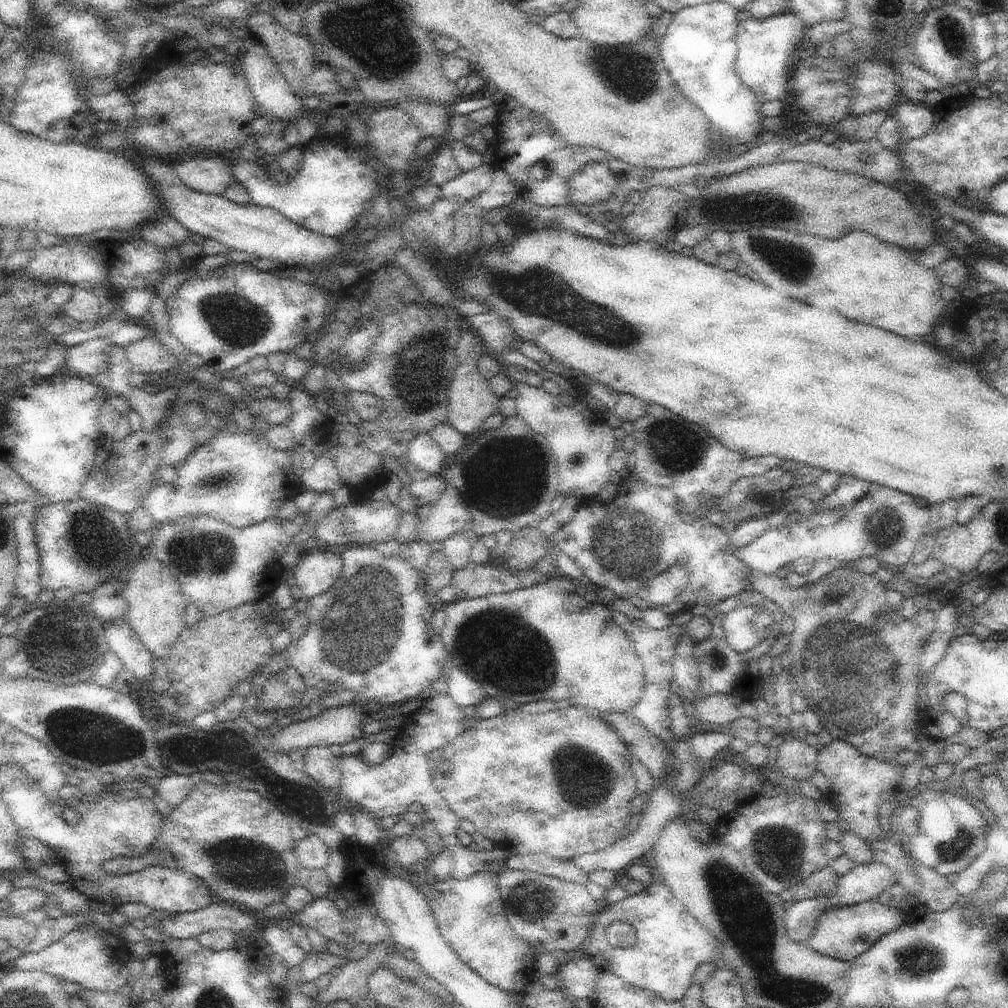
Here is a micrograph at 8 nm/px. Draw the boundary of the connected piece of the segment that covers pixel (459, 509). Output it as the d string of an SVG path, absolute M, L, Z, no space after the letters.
M447 485L438 502L430 507L430 516L419 522L421 538L427 543L439 541L442 544L457 532L472 530L471 514L458 490L450 485Z

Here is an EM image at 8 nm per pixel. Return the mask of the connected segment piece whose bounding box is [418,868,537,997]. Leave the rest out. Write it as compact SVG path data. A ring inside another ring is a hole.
M498 868L498 870L482 870L482 872L477 872L467 879L456 879L448 876L448 879L442 879L441 882L435 880L430 886L423 883L418 886L418 890L429 901L429 907L434 913L443 939L451 946L458 958L463 960L464 964L495 987L509 993L531 997L537 984L535 976L536 952L523 938L520 938L514 932L508 922L504 910L504 901L498 886L500 874L502 874L502 870Z

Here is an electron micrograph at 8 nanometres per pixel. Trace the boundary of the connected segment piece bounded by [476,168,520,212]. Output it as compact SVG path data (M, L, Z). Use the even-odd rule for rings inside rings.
M496 168L490 188L476 200L484 212L512 204L518 197L519 188L506 170Z

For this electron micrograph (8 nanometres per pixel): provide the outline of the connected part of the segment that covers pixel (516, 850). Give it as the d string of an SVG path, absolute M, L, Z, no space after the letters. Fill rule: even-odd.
M569 704L565 709L554 709L554 711L545 713L525 713L518 706L516 709L504 710L498 716L475 721L472 729L466 729L463 733L460 733L460 736L450 741L447 746L432 751L429 754L429 769L435 787L442 794L442 798L452 809L452 812L459 819L470 820L480 834L486 836L488 840L492 840L494 847L505 848L512 855L546 853L559 859L571 860L575 856L602 851L623 837L624 828L631 823L630 808L632 800L637 796L636 777L632 772L629 759L631 756L629 748L626 748L618 733L601 717L600 711ZM443 758L447 758L454 765L452 774L448 776L442 774L439 767Z

